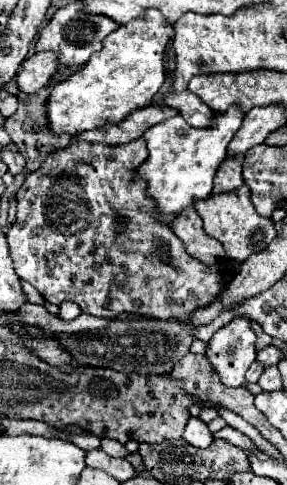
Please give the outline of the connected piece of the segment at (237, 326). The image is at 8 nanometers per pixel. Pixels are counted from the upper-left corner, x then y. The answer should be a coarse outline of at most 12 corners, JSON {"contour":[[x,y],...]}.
{"contour":[[237,317],[207,345],[225,387],[245,385],[255,361],[251,321]]}

